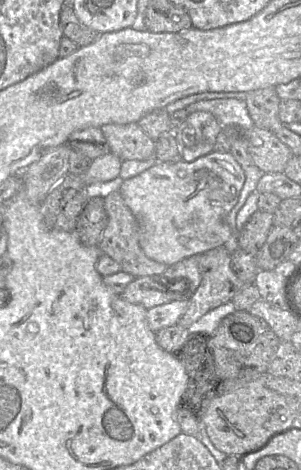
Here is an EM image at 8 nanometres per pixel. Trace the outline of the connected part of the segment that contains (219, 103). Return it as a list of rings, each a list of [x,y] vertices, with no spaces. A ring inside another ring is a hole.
[[[211,99],[201,100],[190,104],[186,108],[188,113],[192,111],[205,111],[215,116],[222,128],[228,125],[237,125],[244,130],[252,129],[255,124],[249,115],[244,100],[239,99]]]

